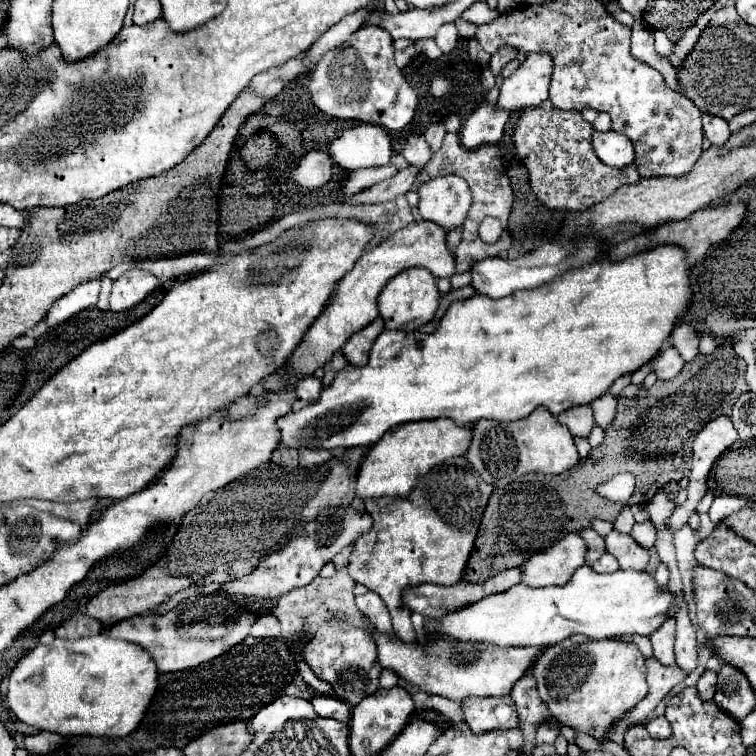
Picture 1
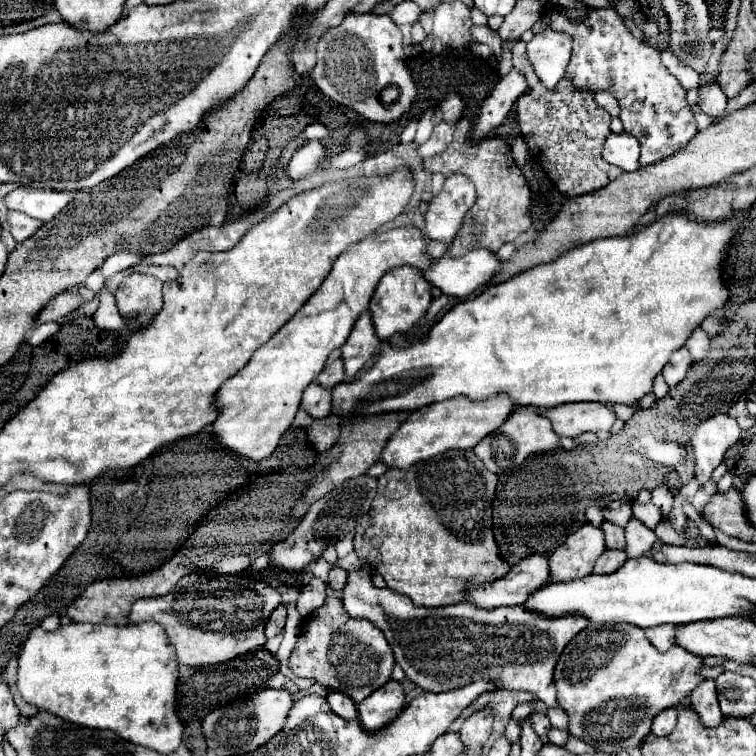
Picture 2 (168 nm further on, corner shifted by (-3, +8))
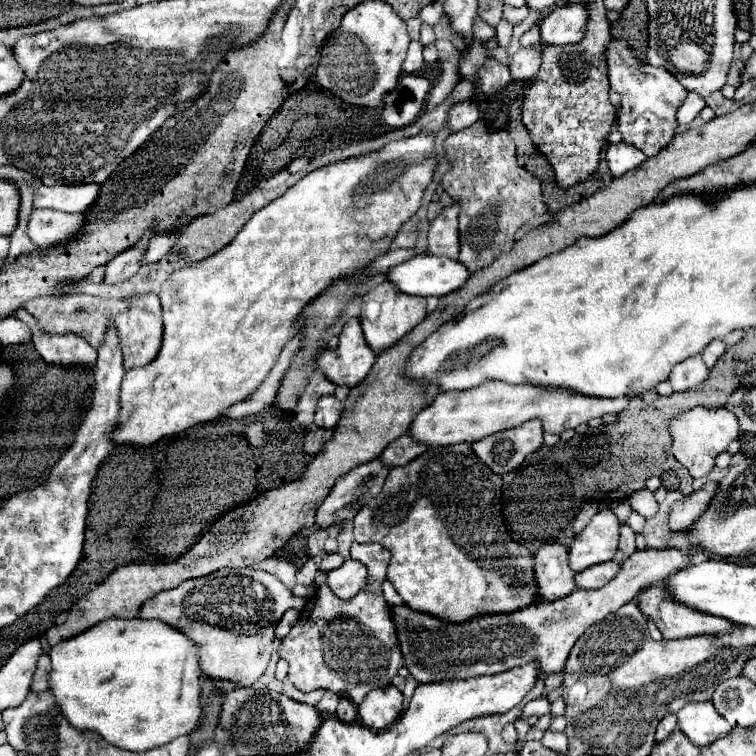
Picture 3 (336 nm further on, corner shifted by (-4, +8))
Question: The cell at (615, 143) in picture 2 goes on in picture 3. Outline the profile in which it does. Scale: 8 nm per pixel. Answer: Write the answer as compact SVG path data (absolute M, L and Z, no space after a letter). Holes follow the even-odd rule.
M619 142L619 144L611 144L607 148L607 164L613 176L621 176L633 168L637 168L639 164L645 162L647 156L643 156L643 152L639 152L639 148Z

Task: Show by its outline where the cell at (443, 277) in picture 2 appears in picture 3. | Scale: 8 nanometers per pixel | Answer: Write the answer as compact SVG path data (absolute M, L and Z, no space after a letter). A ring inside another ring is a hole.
M423 254L389 268L385 276L399 292L439 298L461 288L469 278L469 270L457 260Z

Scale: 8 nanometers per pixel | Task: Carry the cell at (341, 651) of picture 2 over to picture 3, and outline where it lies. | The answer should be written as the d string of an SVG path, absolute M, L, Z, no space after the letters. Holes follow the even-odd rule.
M353 542L350 556L367 567L367 588L351 600L339 600L327 584L321 584L317 594L301 610L299 622L279 642L277 654L287 660L289 680L297 690L311 692L323 688L359 706L371 690L391 684L403 666L403 656L395 636L395 624L391 624L391 606L385 602L381 590L391 554L381 544ZM311 612L337 612L337 616L313 622Z

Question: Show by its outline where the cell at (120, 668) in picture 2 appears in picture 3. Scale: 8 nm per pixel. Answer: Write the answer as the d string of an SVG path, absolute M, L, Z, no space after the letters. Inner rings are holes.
M109 618L49 652L51 692L75 728L101 734L117 748L145 752L197 728L201 718L199 648L161 620Z

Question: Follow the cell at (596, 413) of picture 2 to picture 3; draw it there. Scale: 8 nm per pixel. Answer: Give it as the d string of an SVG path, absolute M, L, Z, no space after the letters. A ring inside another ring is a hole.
M489 380L487 384L479 384L479 388L471 388L471 390L459 390L459 392L441 392L437 394L437 398L433 400L431 406L427 406L423 412L417 414L417 418L411 424L411 434L417 442L423 442L427 446L451 446L451 444L459 444L459 442L477 442L489 434L495 432L503 432L509 428L515 428L517 424L523 424L531 418L541 420L543 430L551 432L551 434L561 434L563 430L571 430L577 428L579 424L585 424L591 418L601 418L603 414L619 414L625 406L627 406L627 396L621 398L591 398L591 396L579 396L579 392L563 392L563 388L559 388L559 392L555 392L555 388L531 388L529 384L507 384L501 380Z

